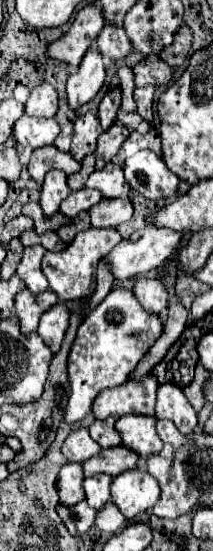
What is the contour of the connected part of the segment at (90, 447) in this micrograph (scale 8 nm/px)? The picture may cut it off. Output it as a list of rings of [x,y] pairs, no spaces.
[[[77,429],[71,431],[71,435],[65,439],[61,453],[67,457],[67,461],[73,459],[81,459],[81,463],[93,455],[97,455],[101,451],[101,447],[91,439],[87,429]]]

